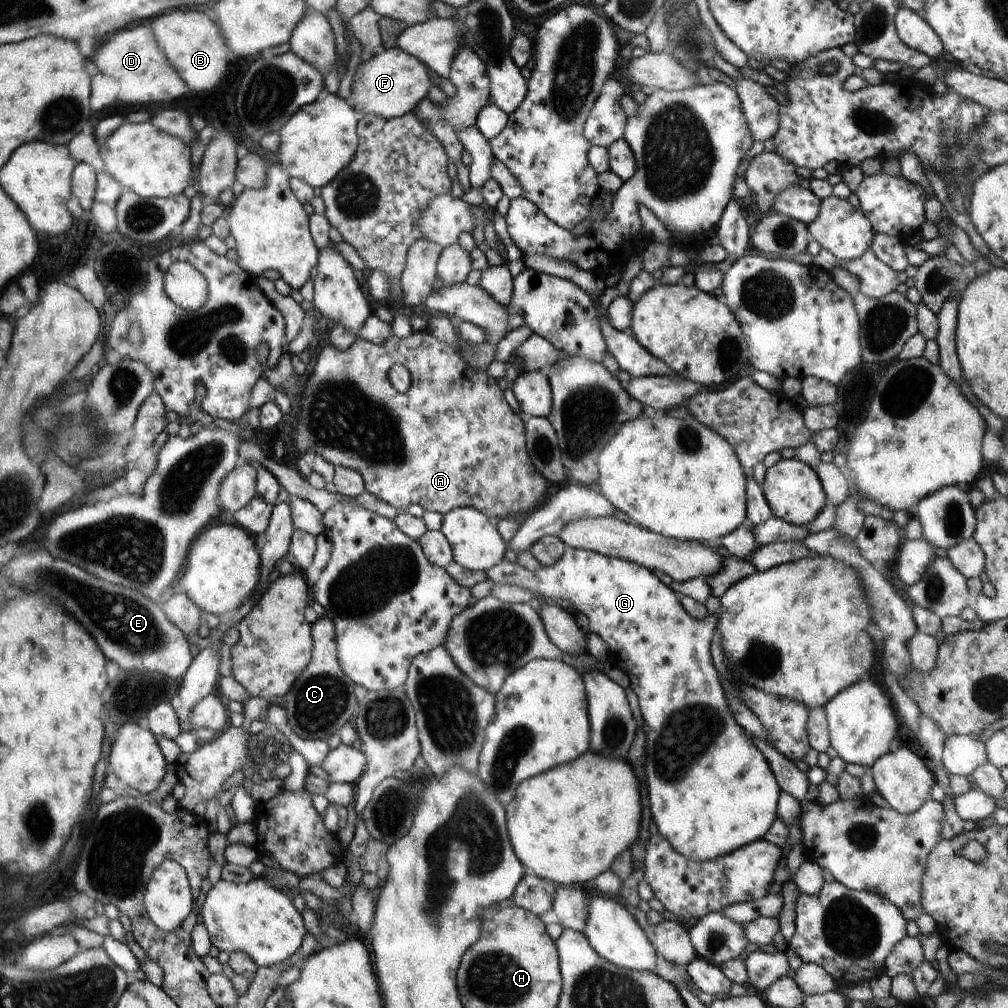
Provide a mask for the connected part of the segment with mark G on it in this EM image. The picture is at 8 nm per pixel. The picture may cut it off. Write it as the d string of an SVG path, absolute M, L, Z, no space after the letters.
M567 547L562 558L557 560L556 564L551 567L542 567L535 573L522 568L518 563L513 564L505 558L500 561L500 564L487 570L487 578L493 580L495 584L525 588L534 594L545 596L548 602L554 603L558 598L570 600L574 604L576 612L585 614L588 617L589 632L598 634L609 645L611 659L616 665L619 665L619 668L630 679L630 686L638 696L640 714L643 718L642 722L646 722L646 726L648 726L648 730L646 730L646 766L644 768L646 768L646 776L648 776L646 784L648 784L648 800L650 800L650 810L652 810L652 826L656 828L657 834L662 835L676 852L693 861L709 861L721 855L730 854L751 842L764 839L764 835L777 819L777 802L782 790L778 786L768 766L768 761L764 758L762 752L752 744L748 733L730 714L727 700L723 695L724 690L720 684L720 678L718 678L719 673L716 671L710 655L710 641L718 624L716 614L710 614L704 620L695 620L682 607L682 604L676 598L676 593L668 585L663 584L649 568L624 559L607 557L592 551L572 547Z

